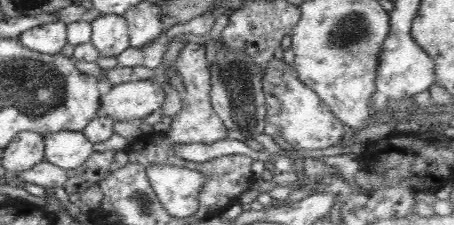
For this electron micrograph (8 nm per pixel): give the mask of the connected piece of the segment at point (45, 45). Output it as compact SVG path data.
M59 20L33 26L19 34L19 41L26 48L42 54L60 53L67 43L67 26Z

